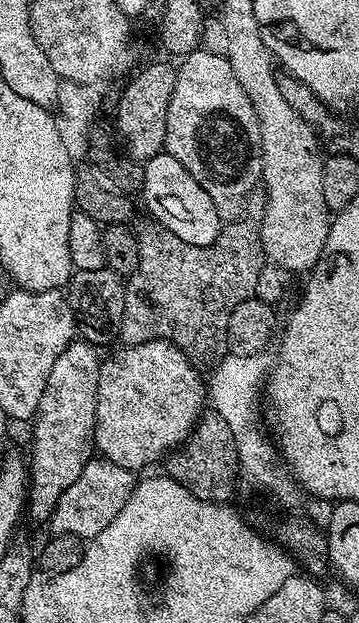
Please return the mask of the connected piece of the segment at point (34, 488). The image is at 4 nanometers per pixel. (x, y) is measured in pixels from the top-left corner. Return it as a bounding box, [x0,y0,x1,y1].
[27,341,102,521]

